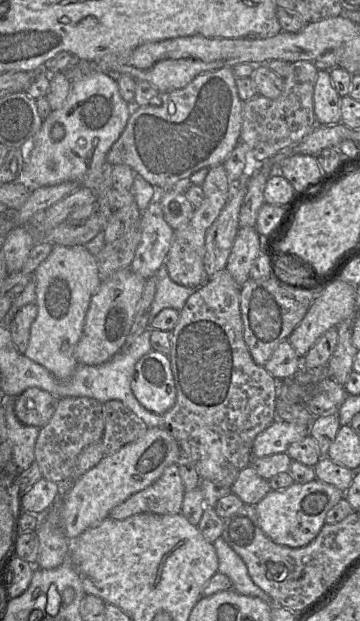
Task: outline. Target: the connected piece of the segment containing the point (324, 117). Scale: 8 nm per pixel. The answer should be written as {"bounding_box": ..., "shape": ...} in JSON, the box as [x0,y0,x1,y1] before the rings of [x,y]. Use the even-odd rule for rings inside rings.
{"bounding_box":[313,70,341,125],"shape":[[[329,70],[318,71],[313,99],[316,124],[334,125],[341,122],[341,97],[333,87]]]}

